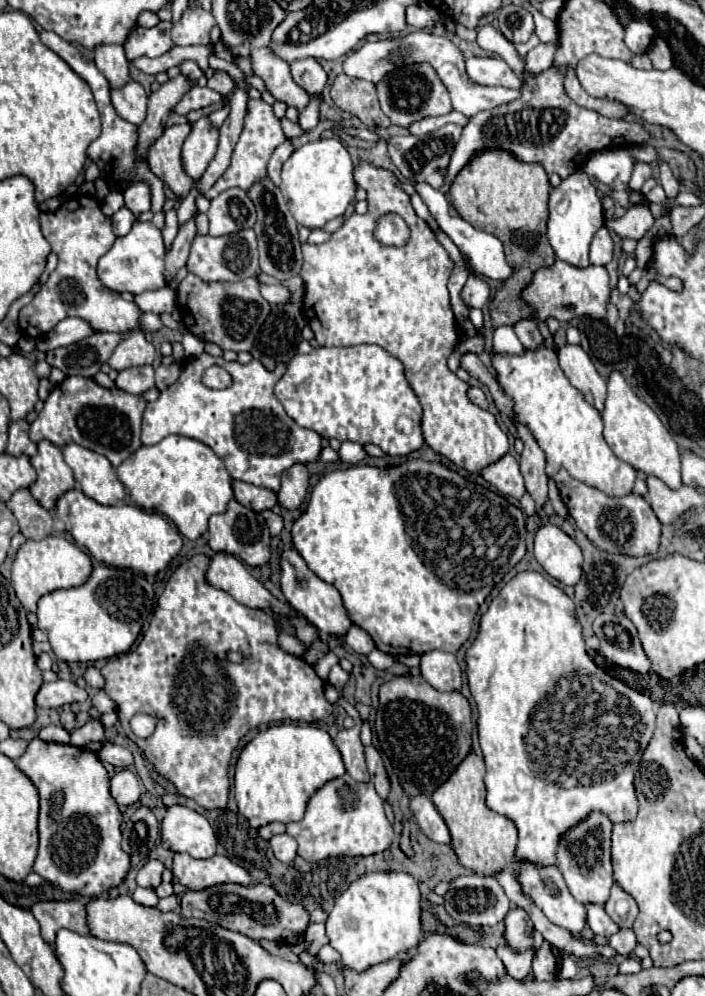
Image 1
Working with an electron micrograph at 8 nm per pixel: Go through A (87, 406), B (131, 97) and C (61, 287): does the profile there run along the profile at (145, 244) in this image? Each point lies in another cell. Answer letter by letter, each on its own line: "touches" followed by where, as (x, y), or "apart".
A: apart
B: apart
C: touches (96, 272)

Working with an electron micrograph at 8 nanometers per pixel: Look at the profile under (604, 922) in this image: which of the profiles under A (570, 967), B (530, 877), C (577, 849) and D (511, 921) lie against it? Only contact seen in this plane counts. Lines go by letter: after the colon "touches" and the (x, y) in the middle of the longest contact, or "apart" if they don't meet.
A: apart
B: touches (586, 915)
C: touches (595, 904)
D: apart

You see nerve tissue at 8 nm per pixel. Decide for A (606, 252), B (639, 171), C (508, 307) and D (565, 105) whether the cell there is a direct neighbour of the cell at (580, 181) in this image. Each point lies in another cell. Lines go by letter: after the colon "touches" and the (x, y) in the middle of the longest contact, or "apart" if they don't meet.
A: touches (590, 242)
B: apart
C: touches (546, 226)
D: touches (571, 173)

